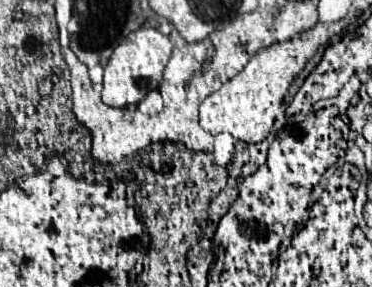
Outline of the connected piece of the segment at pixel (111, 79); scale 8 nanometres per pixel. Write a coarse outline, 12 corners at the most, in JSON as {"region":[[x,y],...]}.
{"region":[[131,32],[105,66],[103,102],[139,104],[163,78],[173,44]]}

